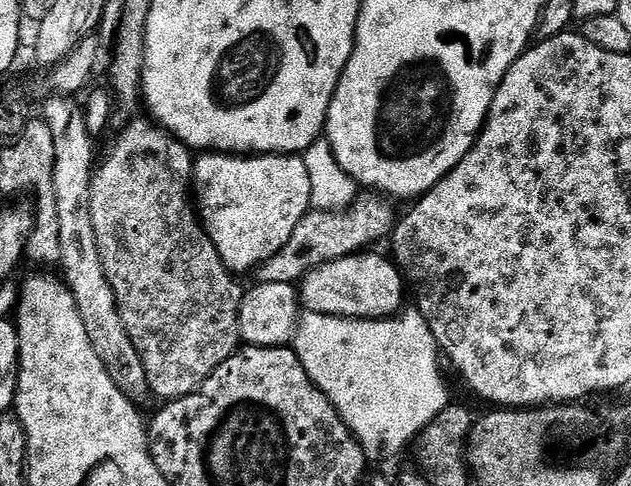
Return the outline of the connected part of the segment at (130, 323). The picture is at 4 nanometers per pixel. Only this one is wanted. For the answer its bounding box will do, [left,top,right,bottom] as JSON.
[88,119,240,402]

